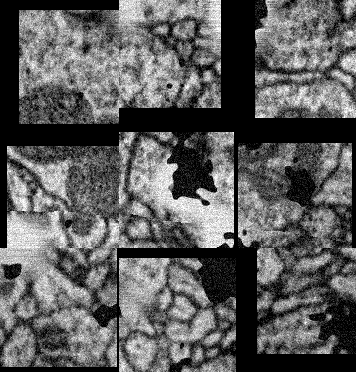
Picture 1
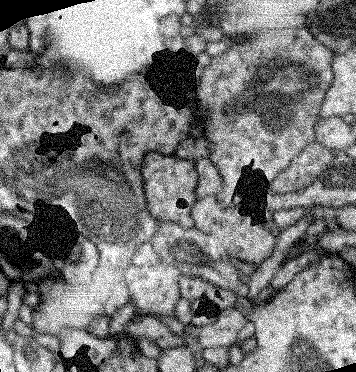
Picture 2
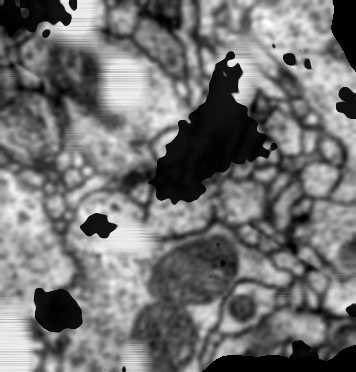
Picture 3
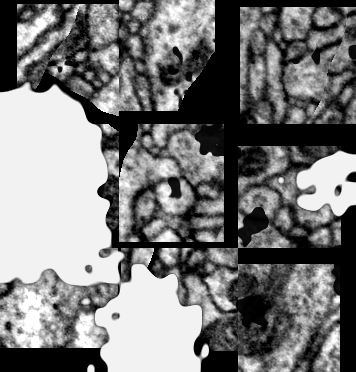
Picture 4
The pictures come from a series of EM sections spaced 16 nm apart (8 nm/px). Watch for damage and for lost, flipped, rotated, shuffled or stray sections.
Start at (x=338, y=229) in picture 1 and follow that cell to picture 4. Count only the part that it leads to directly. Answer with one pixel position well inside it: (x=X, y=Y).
(x=112, y=58)

